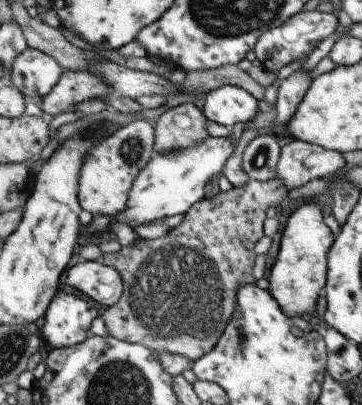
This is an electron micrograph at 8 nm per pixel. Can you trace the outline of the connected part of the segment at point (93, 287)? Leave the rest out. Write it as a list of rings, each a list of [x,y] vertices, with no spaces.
[[[85,260],[76,263],[68,270],[65,283],[106,308],[114,306],[125,291],[120,271],[102,261]]]

